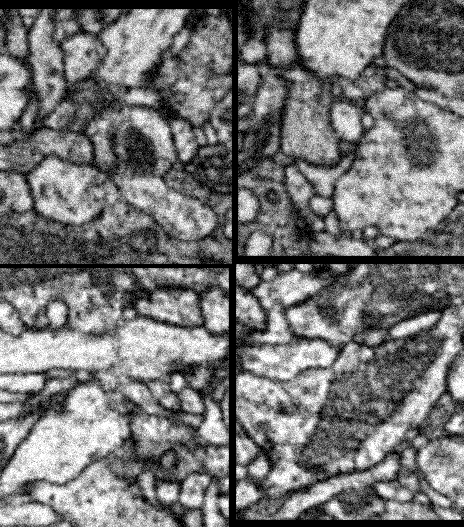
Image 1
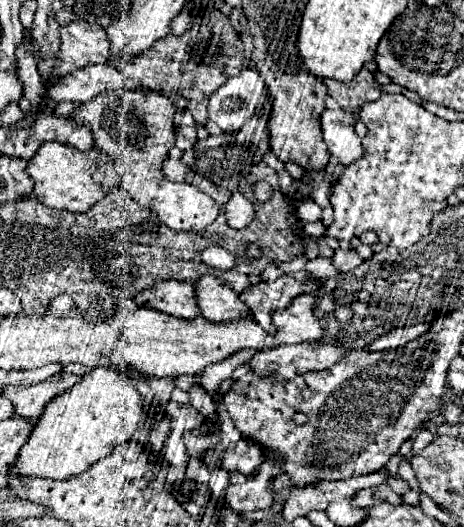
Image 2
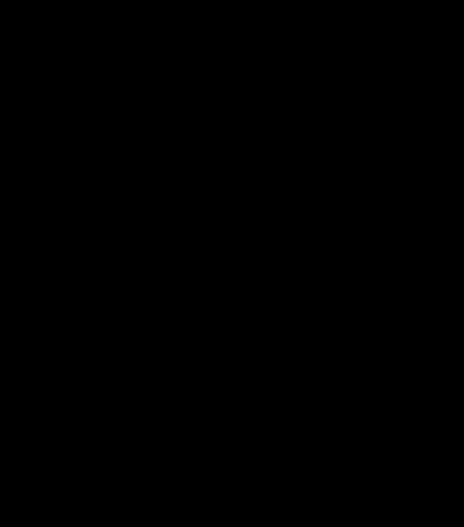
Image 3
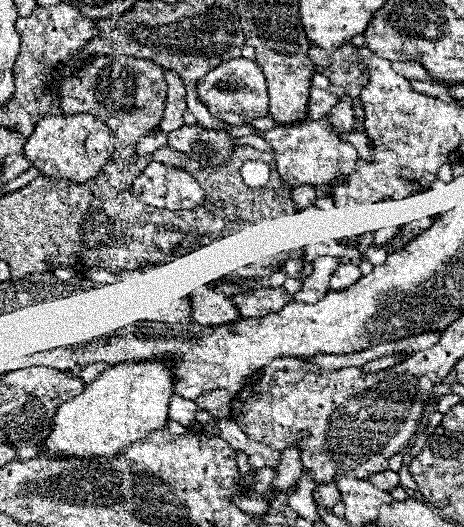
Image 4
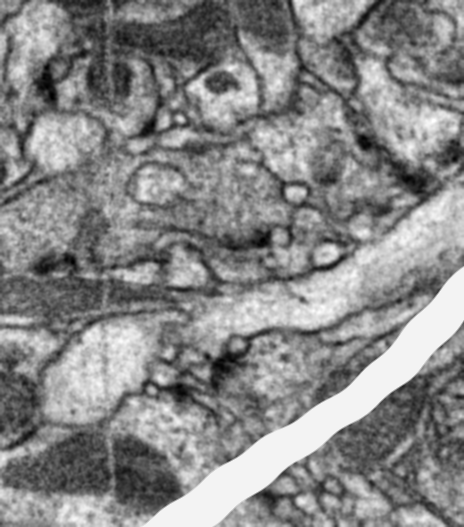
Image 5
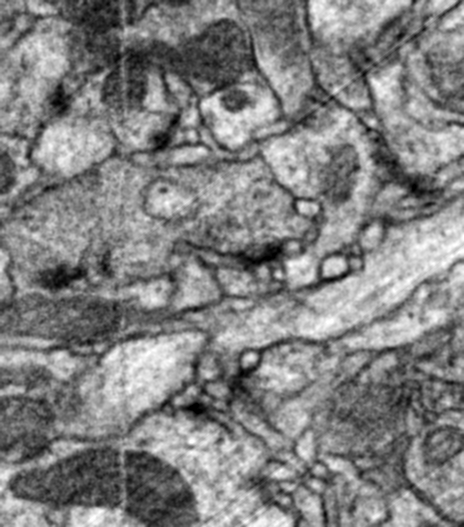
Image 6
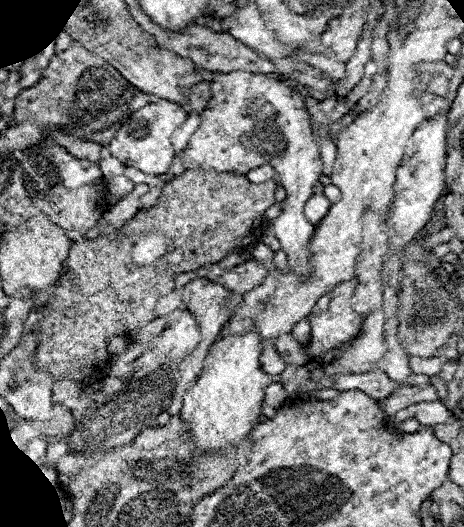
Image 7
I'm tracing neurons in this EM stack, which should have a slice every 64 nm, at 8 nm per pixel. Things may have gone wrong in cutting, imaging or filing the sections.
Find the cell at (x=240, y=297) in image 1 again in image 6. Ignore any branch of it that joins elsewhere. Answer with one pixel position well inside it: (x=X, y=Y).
(x=196, y=287)

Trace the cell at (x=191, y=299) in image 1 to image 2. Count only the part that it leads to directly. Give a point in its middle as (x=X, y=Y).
(x=177, y=298)

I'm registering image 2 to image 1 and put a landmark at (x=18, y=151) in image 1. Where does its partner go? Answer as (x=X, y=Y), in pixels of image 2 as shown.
(x=18, y=142)

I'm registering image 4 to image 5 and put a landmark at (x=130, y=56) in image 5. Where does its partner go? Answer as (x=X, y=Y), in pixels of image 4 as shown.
(x=138, y=57)

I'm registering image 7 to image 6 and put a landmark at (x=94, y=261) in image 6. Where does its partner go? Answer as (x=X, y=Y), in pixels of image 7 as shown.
(x=118, y=342)

